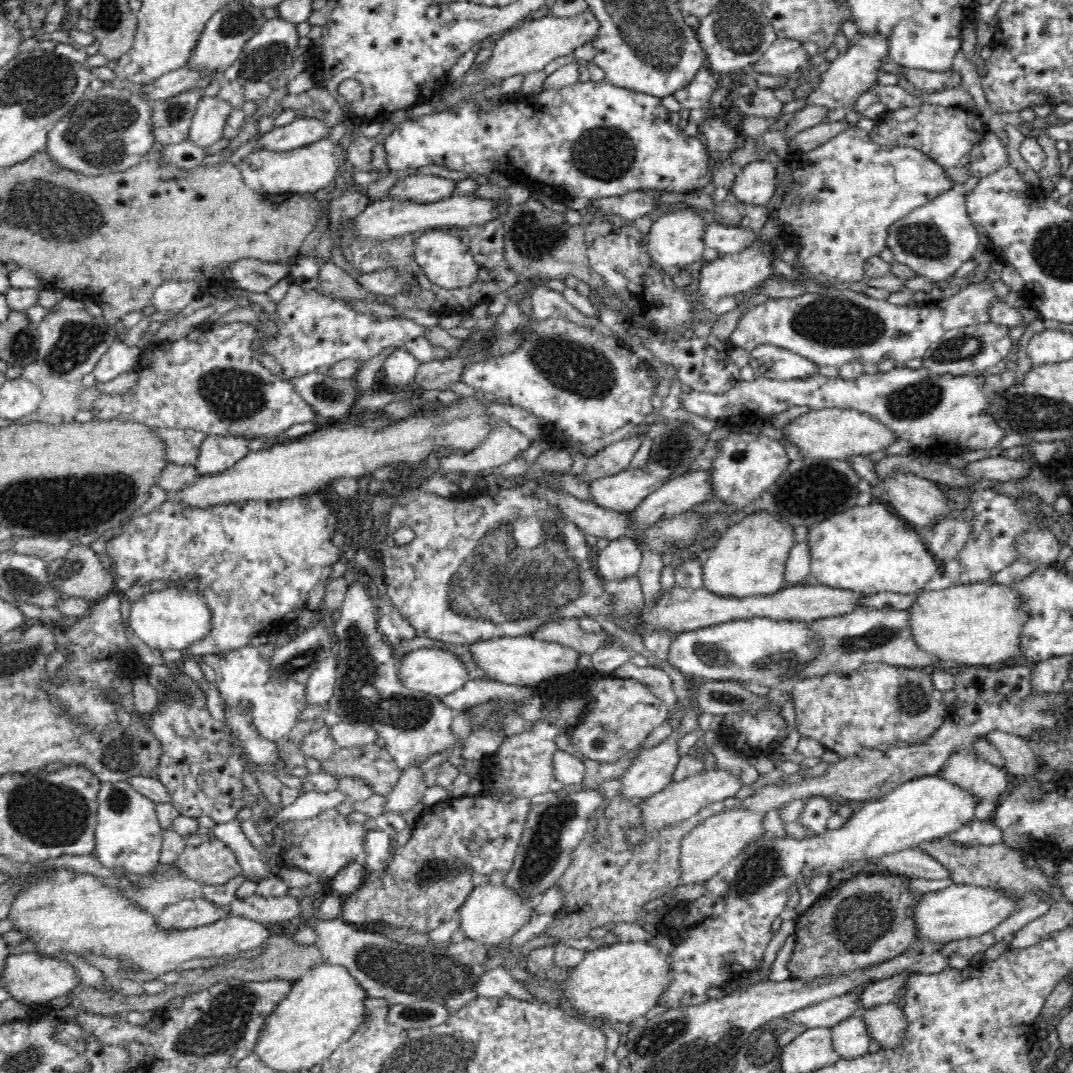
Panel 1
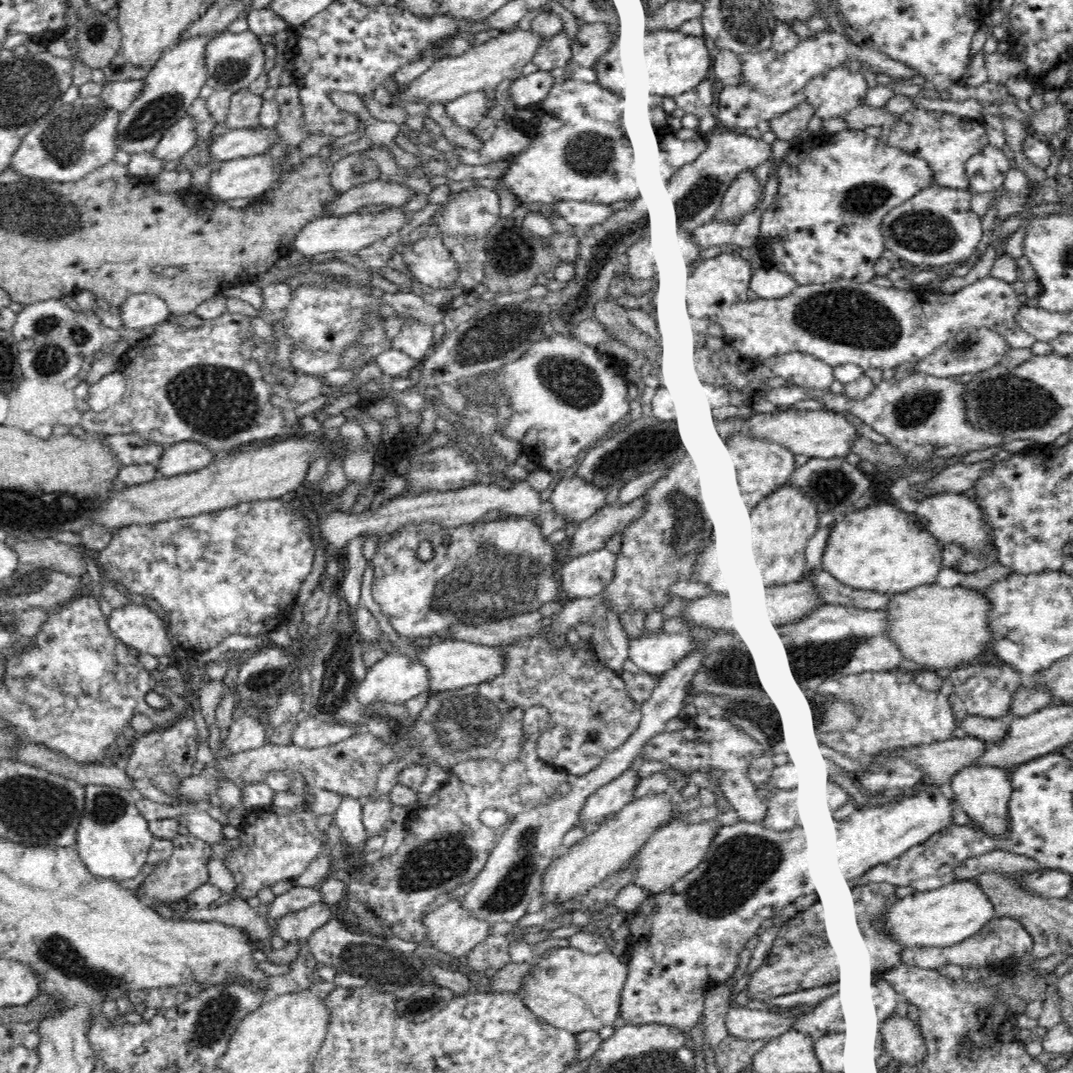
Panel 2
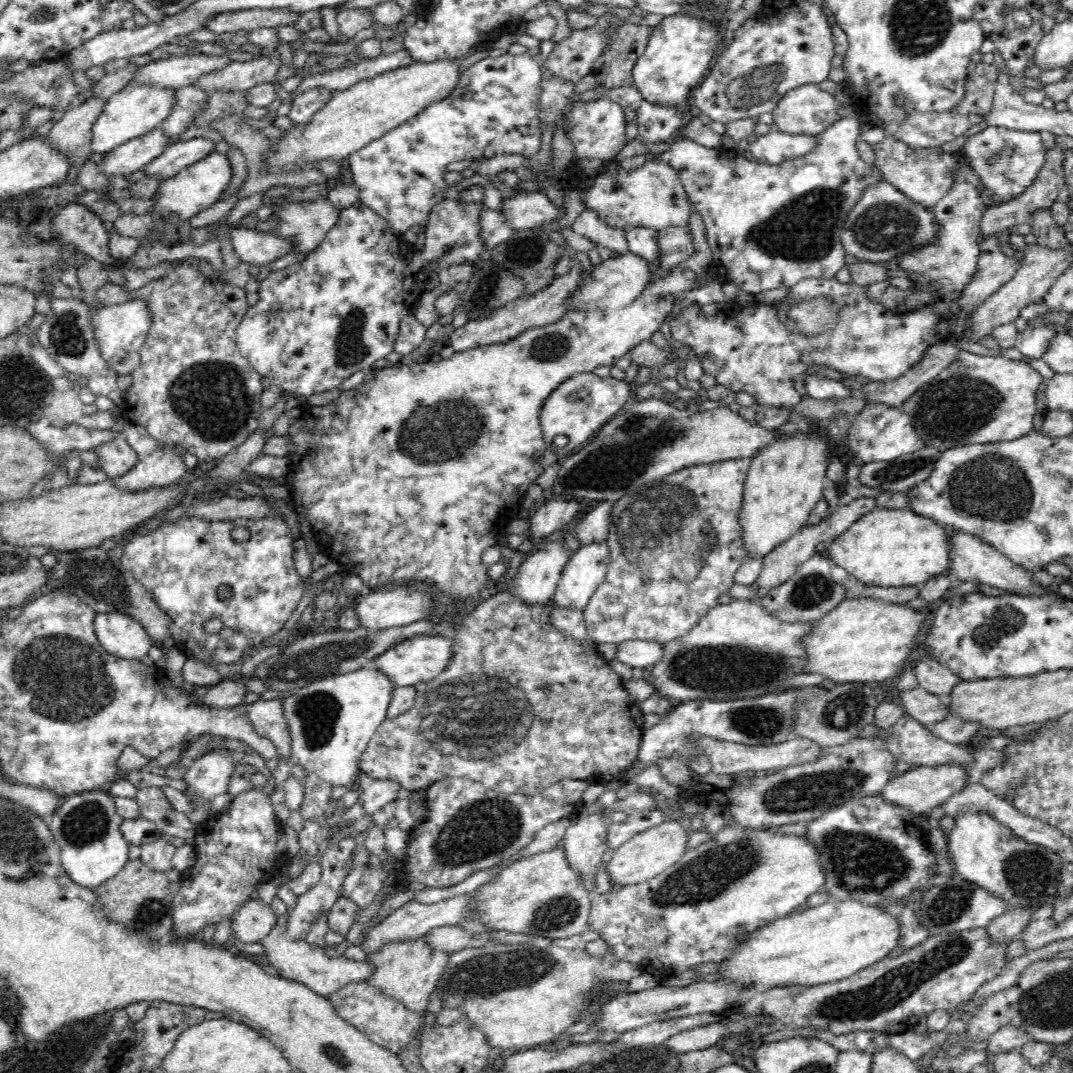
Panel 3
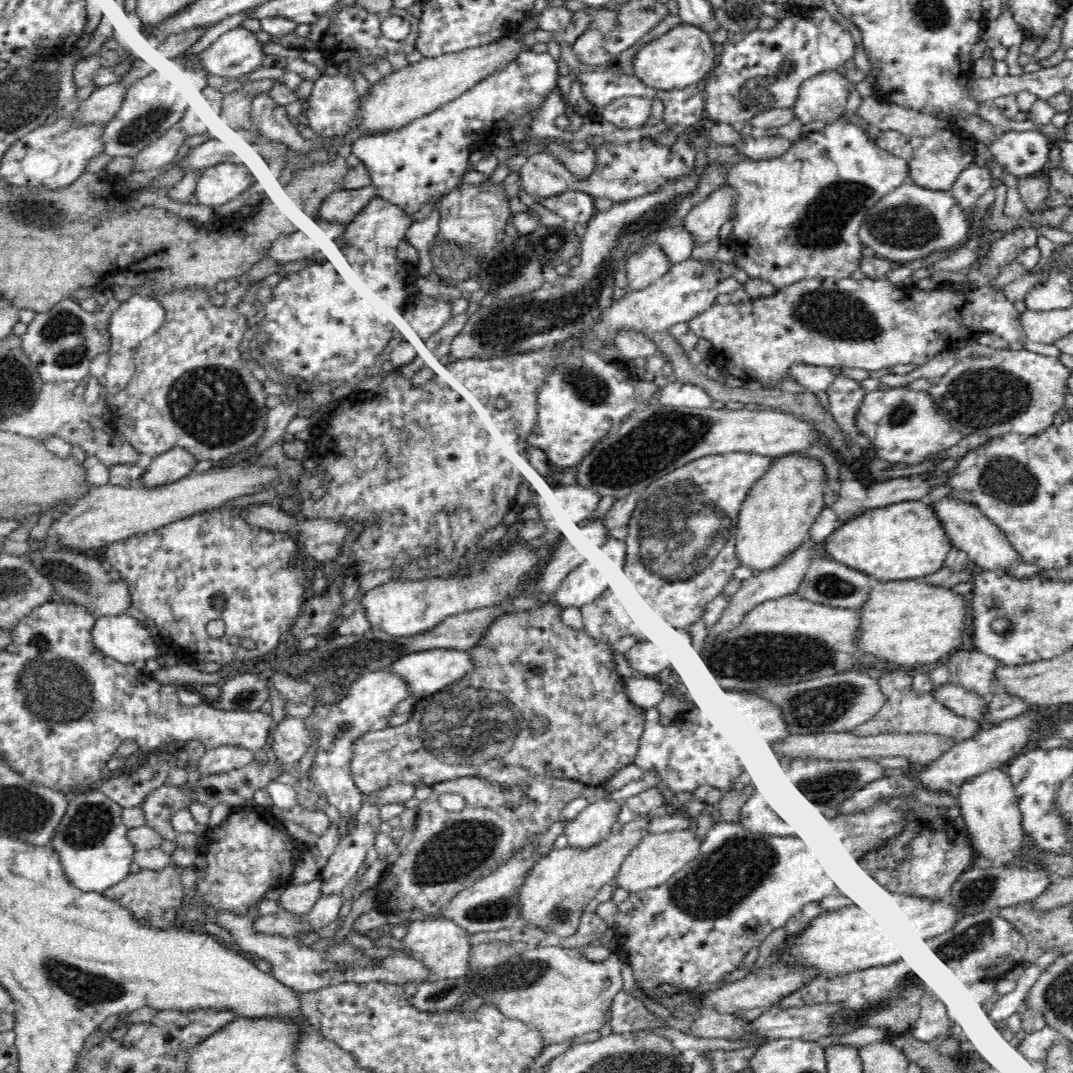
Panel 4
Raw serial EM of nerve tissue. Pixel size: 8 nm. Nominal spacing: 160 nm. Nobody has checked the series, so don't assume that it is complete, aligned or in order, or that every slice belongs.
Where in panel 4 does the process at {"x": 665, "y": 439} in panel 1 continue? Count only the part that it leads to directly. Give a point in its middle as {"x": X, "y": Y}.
{"x": 571, "y": 506}

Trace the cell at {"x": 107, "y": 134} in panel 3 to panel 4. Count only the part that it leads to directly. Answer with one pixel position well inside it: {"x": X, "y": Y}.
{"x": 152, "y": 105}

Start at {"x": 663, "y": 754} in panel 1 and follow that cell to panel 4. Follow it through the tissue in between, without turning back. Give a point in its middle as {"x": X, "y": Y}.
{"x": 595, "y": 823}

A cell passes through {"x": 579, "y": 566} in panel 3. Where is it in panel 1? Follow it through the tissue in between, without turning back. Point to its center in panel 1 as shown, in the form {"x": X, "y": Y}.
{"x": 621, "y": 560}

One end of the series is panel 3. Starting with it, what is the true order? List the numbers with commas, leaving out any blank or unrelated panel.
3, 4, 2, 1

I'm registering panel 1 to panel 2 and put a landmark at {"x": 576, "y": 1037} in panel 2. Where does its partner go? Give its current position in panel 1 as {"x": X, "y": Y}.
{"x": 589, "y": 1034}

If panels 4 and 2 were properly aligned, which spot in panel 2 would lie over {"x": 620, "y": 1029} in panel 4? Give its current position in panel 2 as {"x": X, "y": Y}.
{"x": 614, "y": 1026}

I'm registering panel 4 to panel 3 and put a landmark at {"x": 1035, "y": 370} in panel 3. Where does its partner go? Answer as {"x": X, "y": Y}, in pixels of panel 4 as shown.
{"x": 1043, "y": 363}

